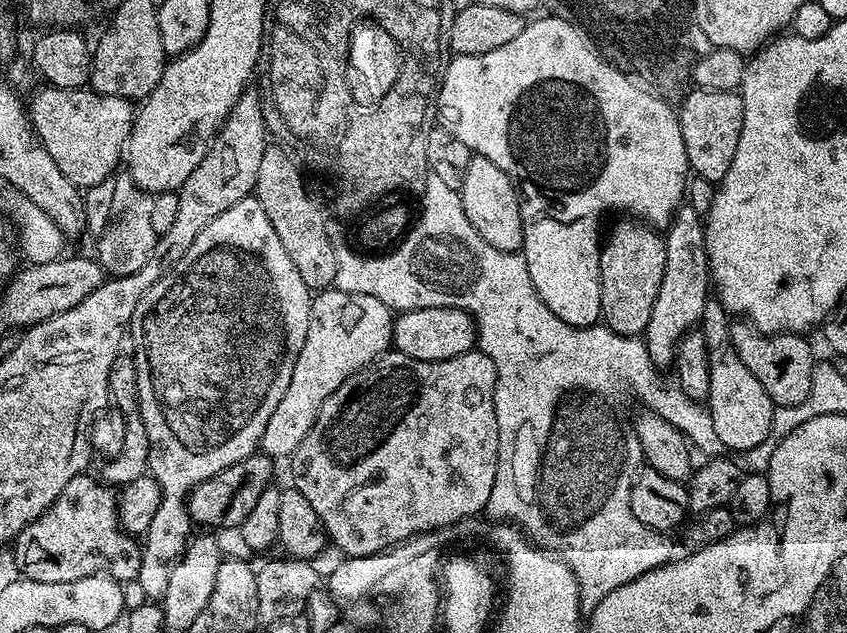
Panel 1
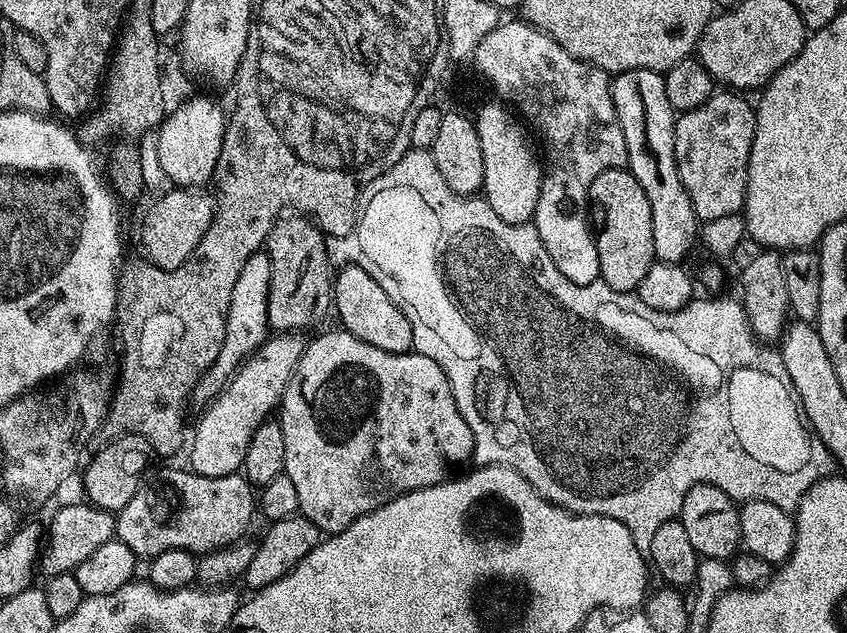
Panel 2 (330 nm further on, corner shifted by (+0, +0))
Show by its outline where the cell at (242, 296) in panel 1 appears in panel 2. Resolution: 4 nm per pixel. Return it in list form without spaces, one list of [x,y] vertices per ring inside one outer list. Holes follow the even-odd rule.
[[[267,251],[256,252],[238,274],[238,282],[234,282],[234,294],[230,294],[230,310],[228,311],[228,329],[222,350],[212,364],[212,369],[205,374],[203,383],[209,384],[212,390],[224,387],[232,378],[232,373],[244,363],[245,358],[263,344],[270,335],[268,327],[268,287],[270,286],[270,258]]]

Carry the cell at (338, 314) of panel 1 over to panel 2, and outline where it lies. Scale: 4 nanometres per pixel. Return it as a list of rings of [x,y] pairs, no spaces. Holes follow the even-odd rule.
[[[272,334],[263,344],[254,349],[244,363],[232,373],[231,380],[215,393],[216,401],[205,410],[196,424],[196,433],[191,433],[190,447],[187,449],[191,471],[200,476],[218,478],[239,473],[244,466],[246,446],[254,438],[254,430],[263,420],[269,419],[277,411],[280,399],[284,397],[286,386],[304,353],[305,337],[300,334]]]

